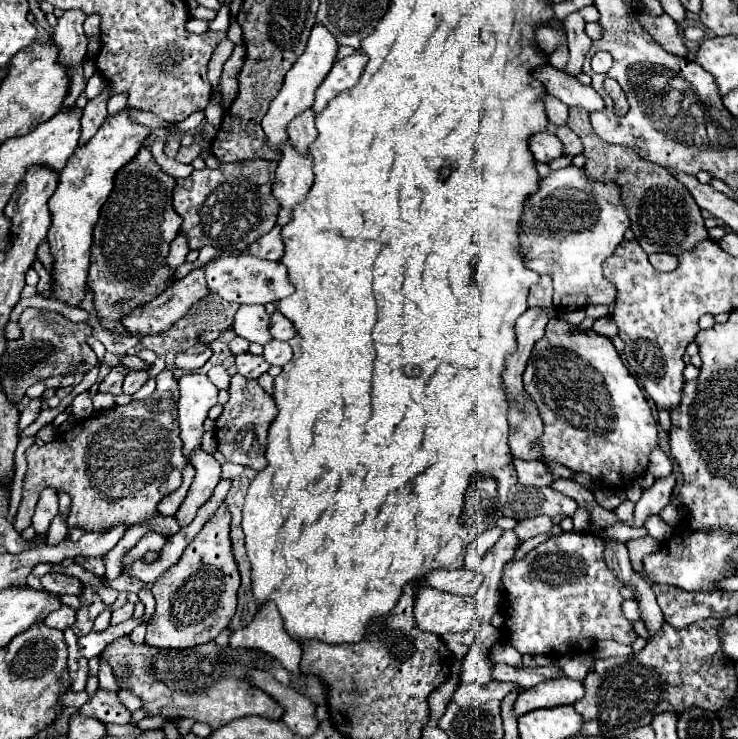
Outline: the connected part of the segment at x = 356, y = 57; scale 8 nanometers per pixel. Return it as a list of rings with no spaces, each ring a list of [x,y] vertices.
[[[356,52],[348,58],[338,60],[336,66],[330,70],[328,78],[316,90],[316,98],[314,98],[314,106],[312,106],[314,112],[316,114],[322,112],[330,98],[334,98],[336,94],[352,88],[358,82],[364,66],[366,66],[366,56],[362,52]]]

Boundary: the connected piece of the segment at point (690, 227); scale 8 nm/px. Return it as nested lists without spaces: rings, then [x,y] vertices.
[[[570,108],[570,130],[574,130],[582,144],[584,154],[588,158],[584,170],[594,180],[614,180],[622,188],[622,200],[630,214],[630,228],[644,248],[646,254],[654,252],[668,252],[668,254],[682,254],[684,250],[692,250],[702,240],[708,240],[708,232],[700,214],[698,204],[694,202],[692,194],[688,194],[686,186],[682,186],[676,178],[672,178],[662,166],[656,166],[644,158],[640,158],[634,150],[618,144],[608,144],[592,130],[590,118],[580,108]]]

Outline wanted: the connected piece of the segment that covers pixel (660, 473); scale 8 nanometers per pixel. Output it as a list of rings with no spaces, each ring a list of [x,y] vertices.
[[[656,448],[652,452],[652,458],[650,458],[650,464],[648,464],[648,472],[654,474],[654,478],[664,478],[672,472],[672,462],[670,458],[664,454],[662,448]]]

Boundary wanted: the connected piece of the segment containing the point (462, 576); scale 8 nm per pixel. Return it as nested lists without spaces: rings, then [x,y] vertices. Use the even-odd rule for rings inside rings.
[[[466,568],[434,570],[432,574],[428,574],[428,578],[424,578],[424,582],[432,588],[462,596],[474,596],[483,580],[482,574],[474,570],[466,570]]]

